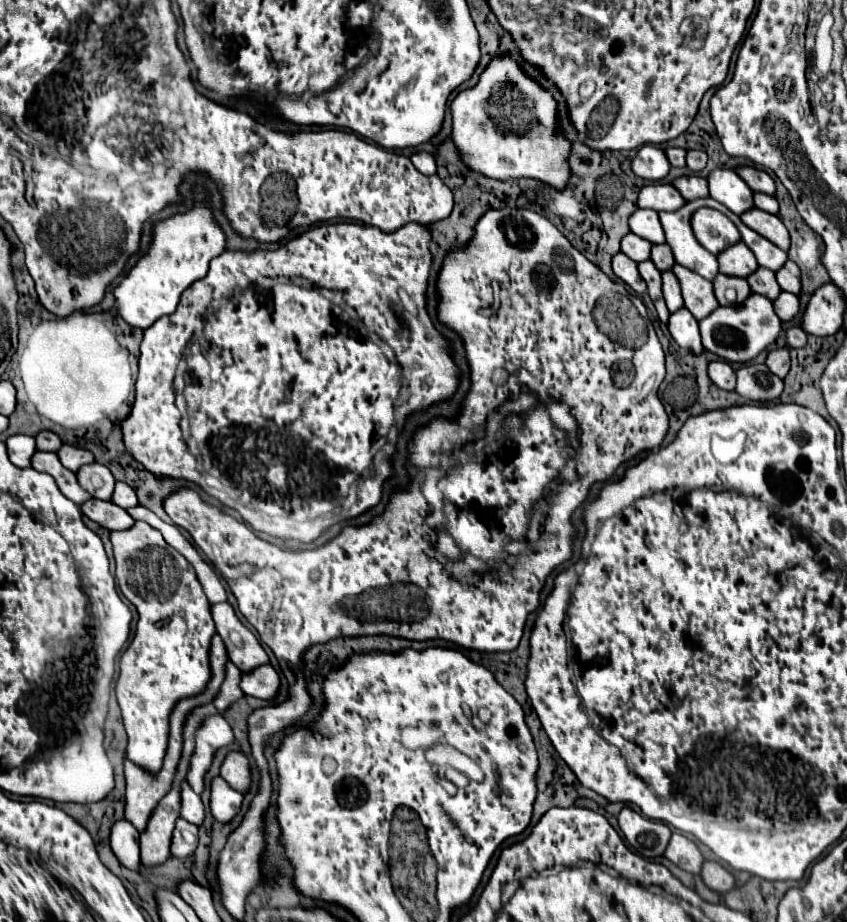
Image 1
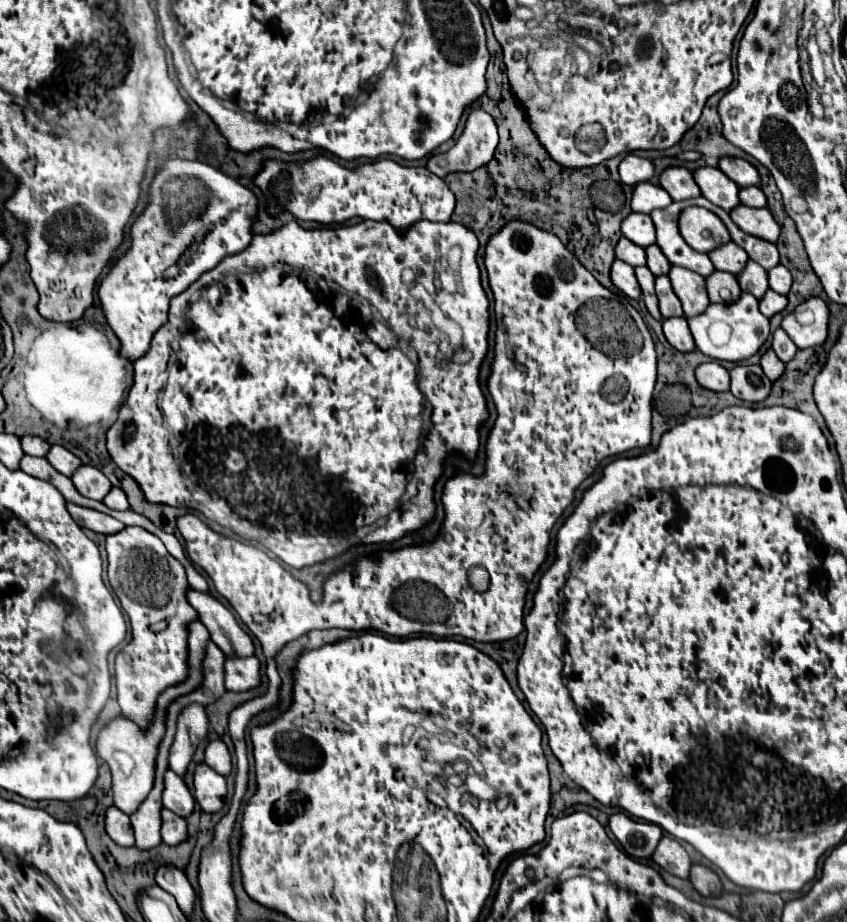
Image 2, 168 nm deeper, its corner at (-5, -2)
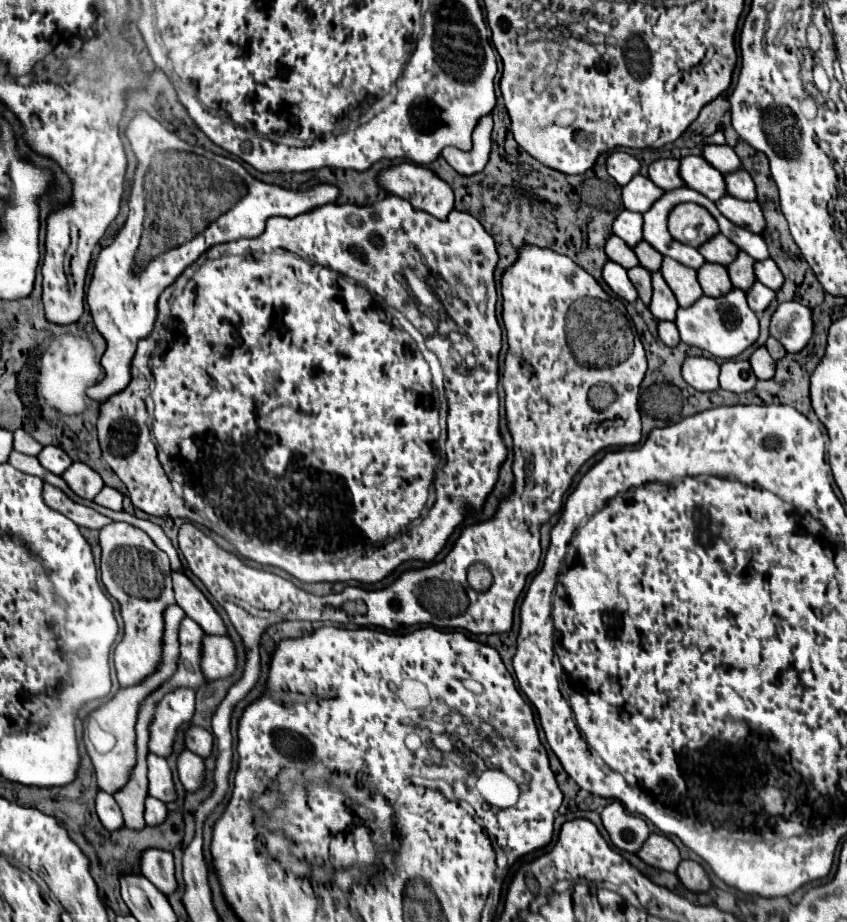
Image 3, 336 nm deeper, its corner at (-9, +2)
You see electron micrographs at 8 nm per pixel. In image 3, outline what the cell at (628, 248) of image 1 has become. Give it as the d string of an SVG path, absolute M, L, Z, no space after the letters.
M610 236L608 238L608 242L606 242L606 246L604 246L604 250L606 250L606 254L608 254L608 258L612 260L612 262L616 262L616 264L620 264L622 268L634 268L634 266L638 266L638 262L636 262L636 256L632 256L632 250L624 244L624 240L620 240L618 236Z

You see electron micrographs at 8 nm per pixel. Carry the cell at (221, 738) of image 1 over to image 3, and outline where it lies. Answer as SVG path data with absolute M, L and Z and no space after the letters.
M176 688L168 692L154 710L152 722L148 726L150 752L166 758L172 752L172 742L176 732L190 724L194 714L194 690L192 688Z

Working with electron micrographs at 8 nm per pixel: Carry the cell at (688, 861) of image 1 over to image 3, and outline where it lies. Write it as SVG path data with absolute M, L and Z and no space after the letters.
M652 832L646 838L642 848L636 852L636 856L640 860L644 860L648 866L658 868L658 870L666 870L666 872L674 872L674 868L682 860L674 842L662 834L656 834L656 832Z

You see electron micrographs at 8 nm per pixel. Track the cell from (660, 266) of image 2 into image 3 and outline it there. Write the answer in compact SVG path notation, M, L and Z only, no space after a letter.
M644 240L640 242L640 244L636 244L634 248L634 254L636 254L636 258L638 258L638 262L640 262L640 266L644 266L646 270L650 270L650 272L656 272L656 270L660 270L660 264L662 264L662 256L650 246L650 244L646 244Z

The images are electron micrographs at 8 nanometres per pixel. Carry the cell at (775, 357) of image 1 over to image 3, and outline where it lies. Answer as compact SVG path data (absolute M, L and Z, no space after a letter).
M764 346L756 348L748 362L750 362L750 368L752 368L752 372L756 374L758 380L770 380L776 372L776 362L770 358L770 354Z

